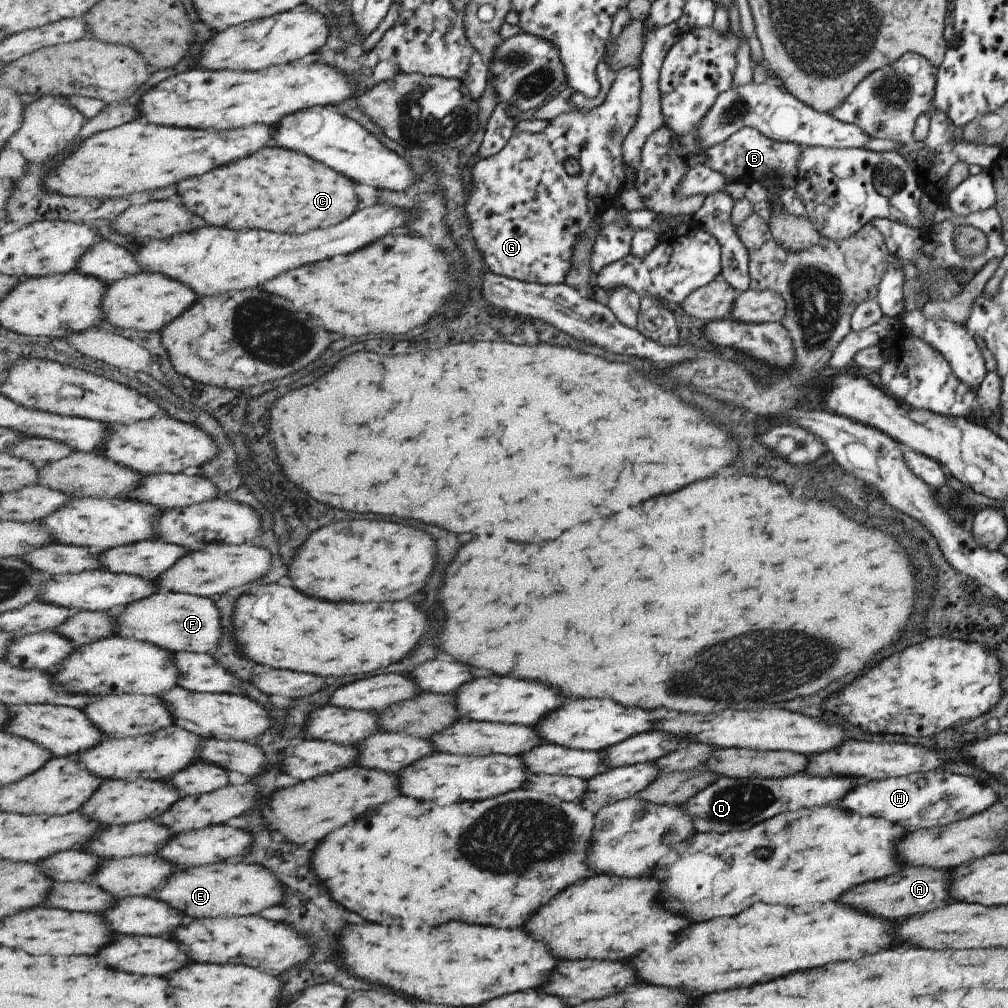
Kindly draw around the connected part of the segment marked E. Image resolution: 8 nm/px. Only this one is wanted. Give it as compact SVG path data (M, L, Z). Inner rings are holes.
M243 860L225 861L209 866L179 867L177 874L153 894L167 904L173 904L189 919L215 918L215 916L249 916L263 908L277 906L283 900L283 888L273 872L259 864L244 863Z

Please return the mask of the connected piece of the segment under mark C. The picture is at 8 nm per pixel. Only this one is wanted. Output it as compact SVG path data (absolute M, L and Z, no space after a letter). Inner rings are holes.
M263 148L259 152L255 152L253 156L247 156L243 160L237 160L235 164L227 164L227 166L219 166L203 176L195 176L195 178L187 178L183 182L176 184L178 193L181 197L181 204L191 211L194 215L200 216L205 220L208 225L215 225L218 227L235 228L235 230L253 230L253 228L261 228L261 230L275 230L275 232L309 232L309 230L315 230L315 228L327 228L327 226L335 226L337 222L343 222L351 218L353 214L360 209L360 196L356 188L353 188L353 179L350 177L345 178L340 172L335 172L333 168L327 168L322 162L313 160L307 154L301 152L293 152L293 150L285 150L285 148Z

